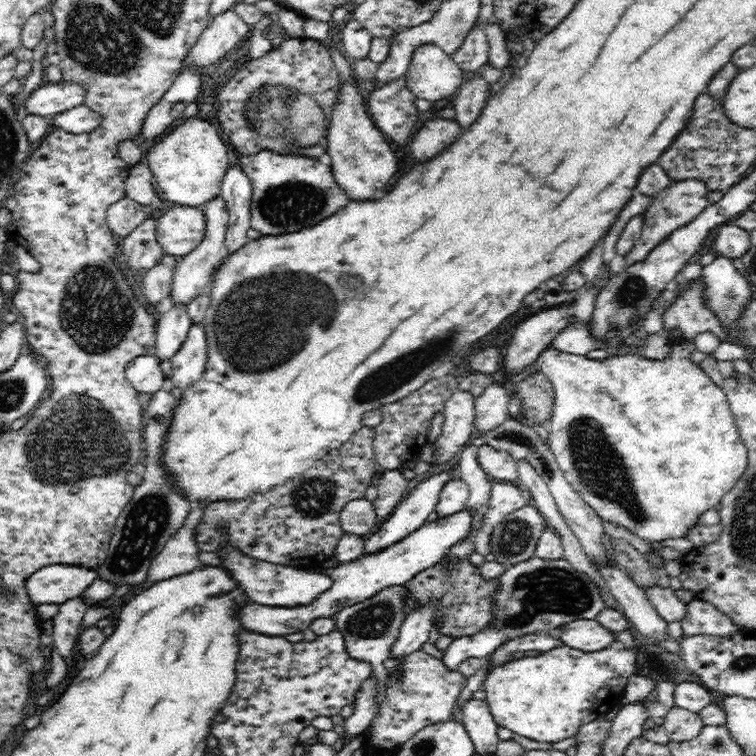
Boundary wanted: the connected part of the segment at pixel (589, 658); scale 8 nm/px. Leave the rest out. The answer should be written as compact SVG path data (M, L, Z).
M562 645L537 656L514 659L493 668L482 689L498 726L538 742L574 738L578 729L622 704L626 683L636 668L636 649L617 646L594 652Z

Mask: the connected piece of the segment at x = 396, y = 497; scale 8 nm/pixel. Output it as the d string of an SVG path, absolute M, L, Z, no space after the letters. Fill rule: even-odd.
M383 470L376 478L378 496L373 501L374 511L378 517L377 524L380 525L398 504L407 496L408 479L402 475L401 470Z

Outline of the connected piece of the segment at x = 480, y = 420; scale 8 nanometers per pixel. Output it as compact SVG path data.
M495 379L483 391L481 396L475 398L474 438L484 436L486 432L494 430L510 418L508 412L508 405L511 400L510 392L503 386L503 381Z

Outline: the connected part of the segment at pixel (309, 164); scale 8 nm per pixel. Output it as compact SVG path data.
M261 150L257 154L243 155L238 162L253 186L251 227L263 235L280 236L316 226L350 202L348 195L337 185L331 165L322 164L316 158Z

